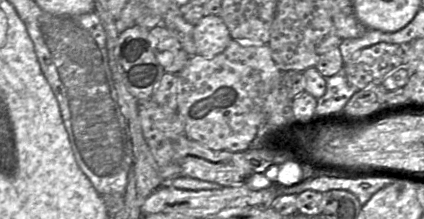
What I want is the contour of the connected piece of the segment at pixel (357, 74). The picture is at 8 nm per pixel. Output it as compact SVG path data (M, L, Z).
M379 43L364 48L344 65L346 78L357 91L370 85L381 85L383 79L403 66L404 47Z

